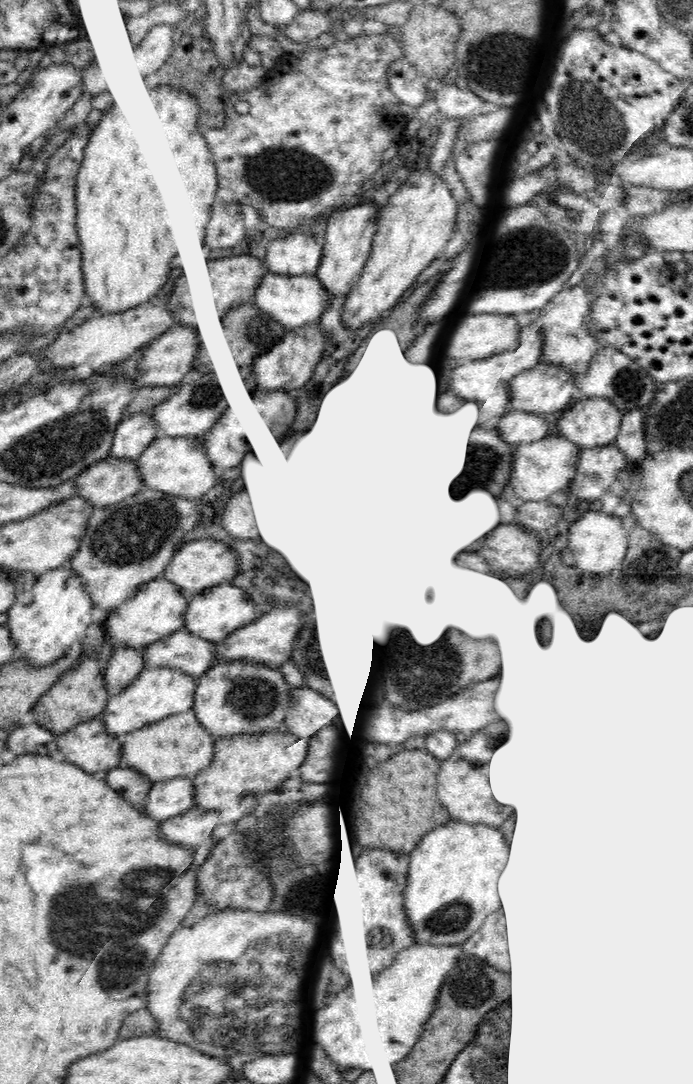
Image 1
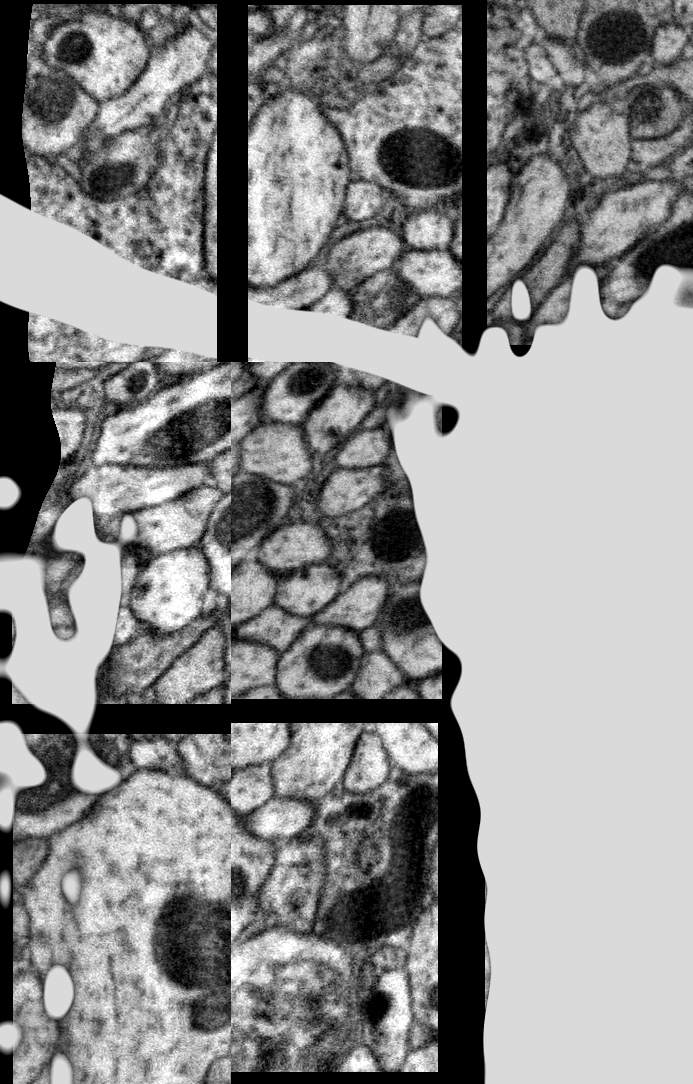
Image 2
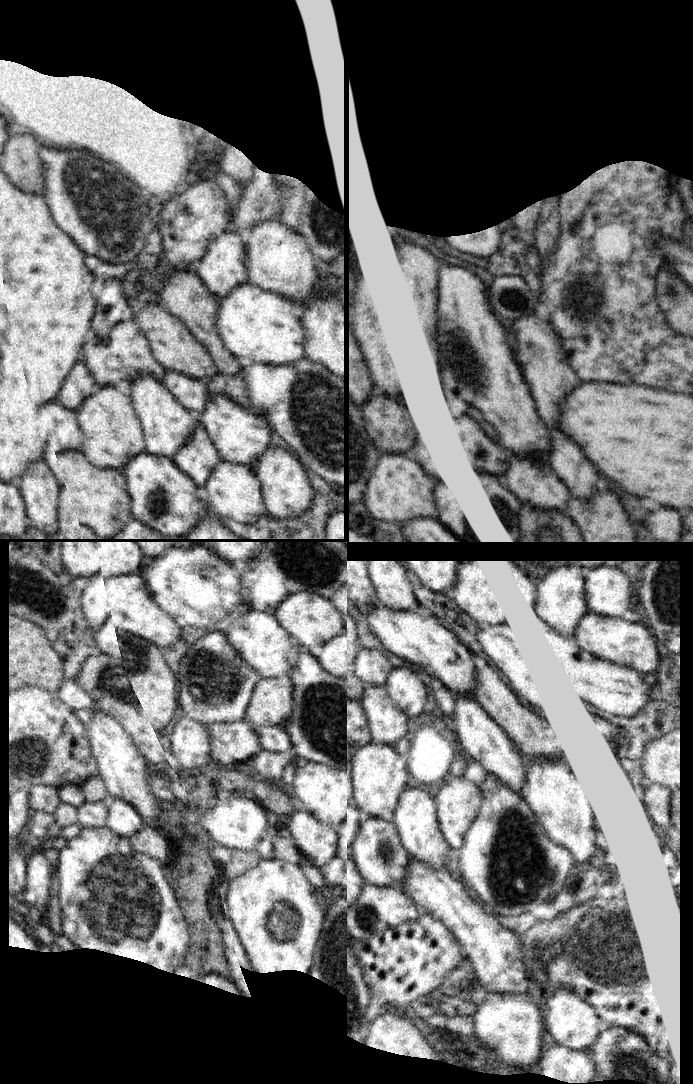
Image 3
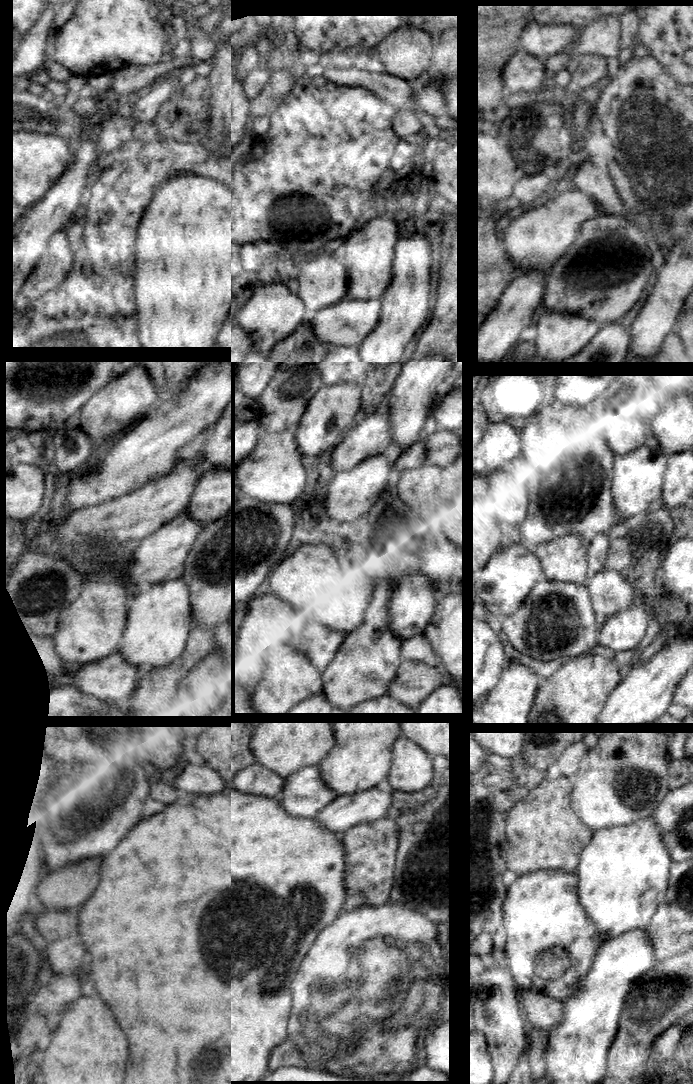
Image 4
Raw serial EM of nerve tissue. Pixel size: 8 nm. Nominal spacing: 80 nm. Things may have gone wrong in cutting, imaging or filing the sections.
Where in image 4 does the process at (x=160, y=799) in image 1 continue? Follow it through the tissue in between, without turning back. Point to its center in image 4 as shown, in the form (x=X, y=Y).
(x=305, y=795)

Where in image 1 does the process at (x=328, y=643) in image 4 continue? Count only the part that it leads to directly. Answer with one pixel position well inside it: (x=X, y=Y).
(x=195, y=656)

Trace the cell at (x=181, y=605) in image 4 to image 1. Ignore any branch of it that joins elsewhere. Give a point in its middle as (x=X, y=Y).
(x=46, y=623)

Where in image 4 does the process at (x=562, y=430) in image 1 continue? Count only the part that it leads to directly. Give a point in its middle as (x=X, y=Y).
(x=677, y=431)

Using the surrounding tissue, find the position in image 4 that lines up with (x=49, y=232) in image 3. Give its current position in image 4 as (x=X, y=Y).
(x=125, y=851)

